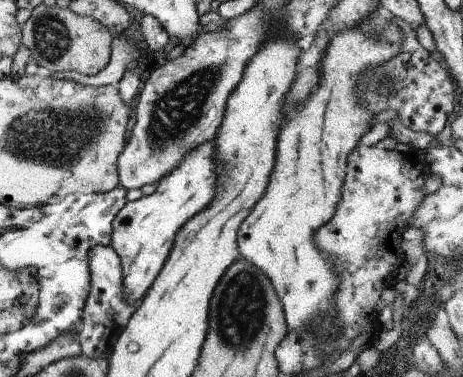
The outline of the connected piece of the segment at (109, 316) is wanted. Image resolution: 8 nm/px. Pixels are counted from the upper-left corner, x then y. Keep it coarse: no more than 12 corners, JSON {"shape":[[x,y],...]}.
{"shape":[[109,245],[88,251],[81,353],[104,358],[135,306]]}

